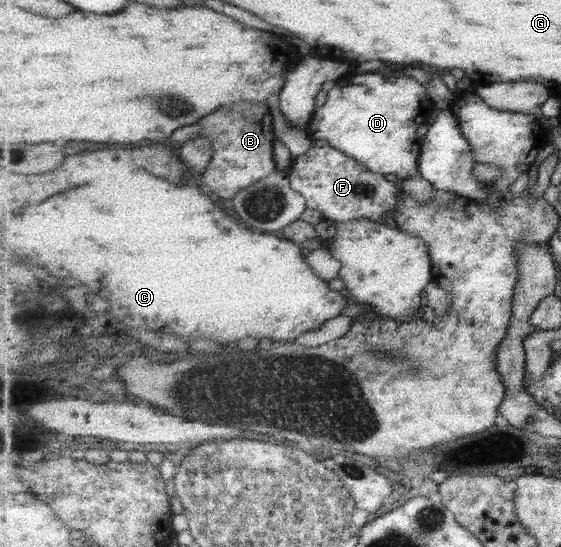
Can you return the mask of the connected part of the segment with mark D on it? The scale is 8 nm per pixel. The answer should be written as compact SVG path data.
M375 72L353 73L345 80L328 86L328 99L317 108L307 130L314 140L327 140L330 146L355 158L372 172L394 174L406 179L419 172L423 137L418 137L418 128L429 122L430 113L435 108L436 104L429 97L426 86L412 77L384 77Z

